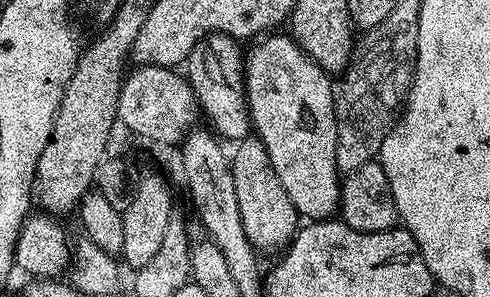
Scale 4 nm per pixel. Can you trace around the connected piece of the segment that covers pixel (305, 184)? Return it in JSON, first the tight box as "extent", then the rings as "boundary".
{"extent":[244,34,342,221],"boundary":[[[269,34],[264,38],[258,39],[253,49],[244,53],[245,62],[245,103],[249,105],[249,123],[252,131],[263,142],[263,146],[267,146],[267,154],[271,158],[271,166],[275,166],[275,174],[279,174],[279,182],[283,182],[283,190],[287,190],[287,198],[291,198],[291,202],[297,208],[298,217],[304,218],[306,221],[328,220],[338,215],[341,207],[341,182],[342,177],[339,175],[337,167],[337,159],[335,158],[335,150],[337,149],[337,110],[335,107],[335,88],[329,85],[331,80],[330,73],[324,72],[319,65],[307,55],[301,47],[293,40],[292,35],[273,36],[277,34]]]}

